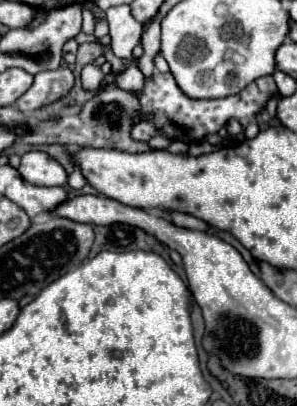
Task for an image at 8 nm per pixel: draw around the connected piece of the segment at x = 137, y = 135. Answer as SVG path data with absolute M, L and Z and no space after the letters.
M155 71L151 77L145 77L145 85L141 91L135 93L135 97L141 103L141 117L133 123L131 139L135 141L149 141L157 133L167 135L171 141L185 141L195 143L203 137L217 133L229 119L237 119L243 127L247 127L255 115L267 105L271 97L279 97L277 85L271 75L259 77L251 85L247 85L241 93L225 97L225 99L201 99L193 101L183 95L179 85L175 83L171 73L159 73Z

